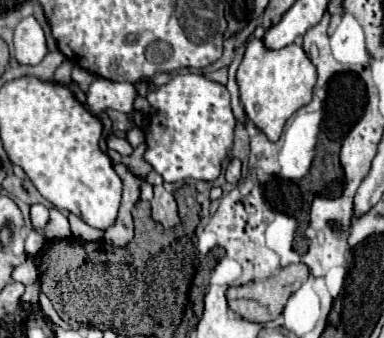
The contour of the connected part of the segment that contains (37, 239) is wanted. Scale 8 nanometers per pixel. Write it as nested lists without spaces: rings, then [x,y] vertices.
[[[30,231],[30,235],[28,235],[28,239],[26,239],[26,253],[32,257],[32,255],[36,255],[42,247],[44,247],[44,243],[46,243],[46,239],[38,233],[38,231]]]

